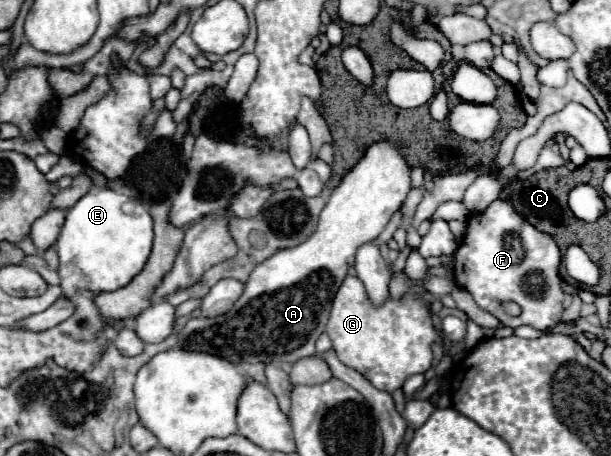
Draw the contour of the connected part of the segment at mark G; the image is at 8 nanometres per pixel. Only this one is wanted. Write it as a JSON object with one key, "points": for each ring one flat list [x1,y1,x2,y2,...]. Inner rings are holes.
{"points":[[346,276,336,292,326,334,330,336,338,358,346,366,358,370,374,388,384,392,402,388,408,376,426,372,432,364,432,342,436,340,436,330,428,306,412,294,404,294,402,300,388,298,380,308,376,308,370,304,366,290,356,276]]}

